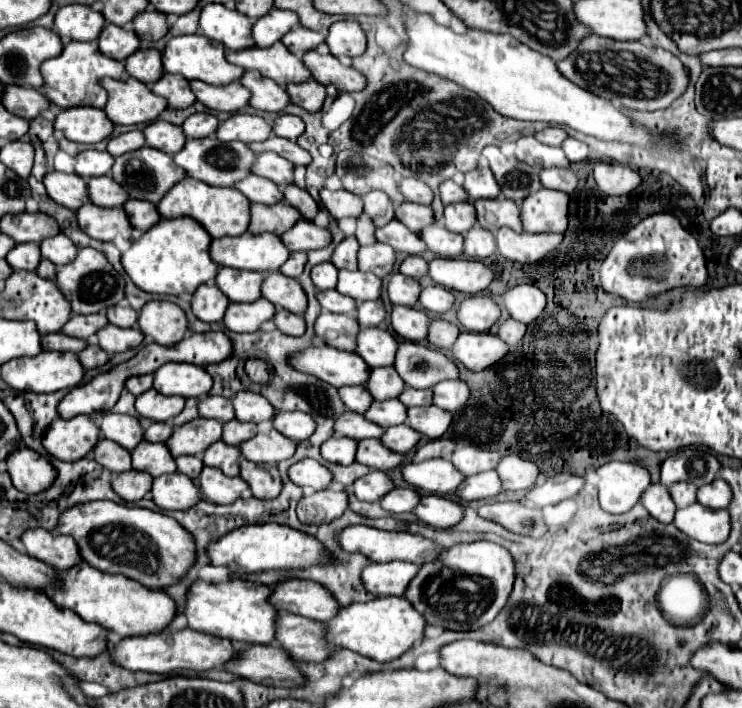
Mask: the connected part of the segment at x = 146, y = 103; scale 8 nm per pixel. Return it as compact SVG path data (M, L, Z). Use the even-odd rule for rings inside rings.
M128 77L126 81L122 79L102 79L100 85L108 91L108 103L104 107L108 119L114 125L138 125L138 123L146 123L156 119L164 109L166 109L166 99L158 97L154 93L148 91L148 87L144 83L140 83L138 79Z

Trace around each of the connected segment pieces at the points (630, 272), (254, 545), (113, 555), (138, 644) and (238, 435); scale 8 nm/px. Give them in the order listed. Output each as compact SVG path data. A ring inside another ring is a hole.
M656 213L642 219L636 227L626 231L610 249L600 267L602 289L632 303L658 295L676 287L702 289L706 285L704 253L696 239L670 213Z
M274 523L264 525L242 525L228 531L220 539L208 545L208 559L212 565L224 565L234 575L258 573L266 569L288 569L288 567L310 567L312 563L322 563L324 545L316 543L314 537L304 535L292 527L280 527Z
M90 501L64 509L54 533L72 535L88 565L104 573L126 575L154 589L178 583L194 563L192 537L176 519L114 501Z
M162 629L154 635L144 637L124 637L120 643L116 643L110 651L112 663L118 667L124 667L128 671L150 671L150 673L172 673L178 669L194 669L194 671L206 671L206 669L218 669L222 667L234 653L234 645L228 639L212 637L200 631L182 629Z
M236 419L224 423L224 431L222 431L222 441L230 443L230 445L238 445L244 439L250 439L252 435L258 433L258 427L254 423L240 423Z

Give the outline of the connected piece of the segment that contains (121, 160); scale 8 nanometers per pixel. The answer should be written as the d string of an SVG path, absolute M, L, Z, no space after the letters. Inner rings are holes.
M140 147L138 151L120 155L116 157L114 167L112 167L112 179L118 185L122 185L132 199L144 199L150 203L158 203L164 197L164 193L184 177L186 173L180 167L176 167L170 155L166 155L164 151L152 149L152 147Z

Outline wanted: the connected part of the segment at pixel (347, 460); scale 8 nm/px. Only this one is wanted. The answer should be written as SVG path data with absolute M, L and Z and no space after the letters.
M332 435L328 441L322 443L320 453L330 463L350 465L354 461L354 455L356 455L356 441L346 439L342 435Z

